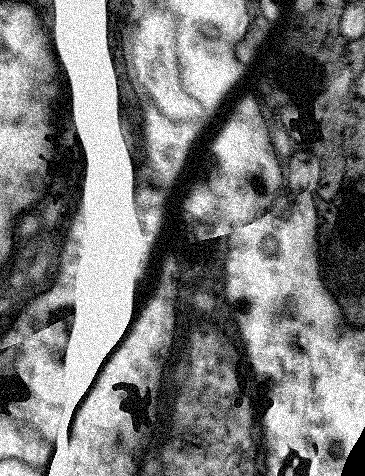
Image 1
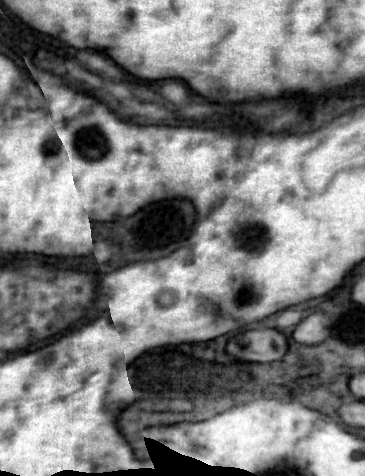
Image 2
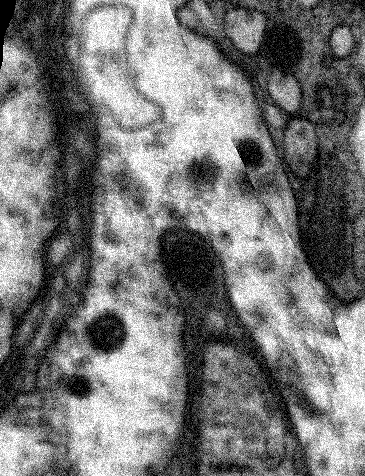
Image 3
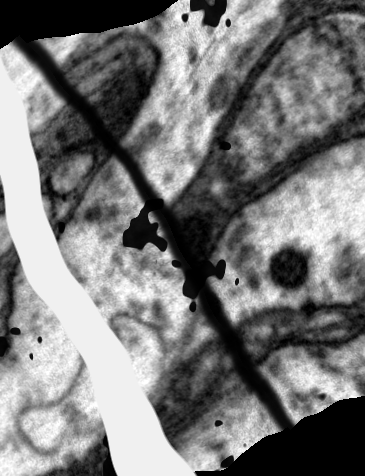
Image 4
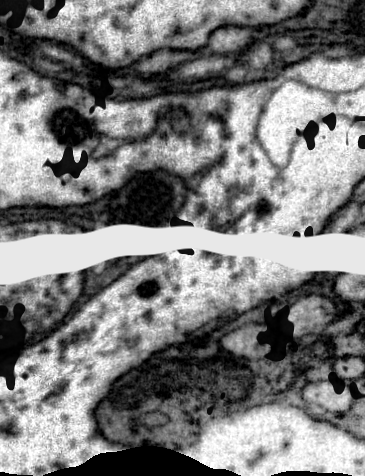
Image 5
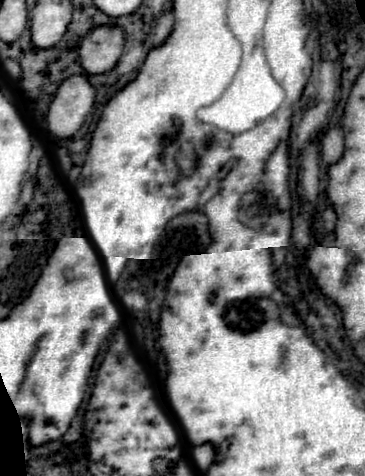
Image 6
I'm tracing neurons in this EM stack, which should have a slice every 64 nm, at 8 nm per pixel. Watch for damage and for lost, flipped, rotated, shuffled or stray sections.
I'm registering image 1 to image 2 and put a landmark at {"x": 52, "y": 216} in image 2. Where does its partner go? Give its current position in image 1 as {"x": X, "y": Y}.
{"x": 133, "y": 347}

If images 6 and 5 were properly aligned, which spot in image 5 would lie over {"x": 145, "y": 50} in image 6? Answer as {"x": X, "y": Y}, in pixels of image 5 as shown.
{"x": 352, "y": 204}

